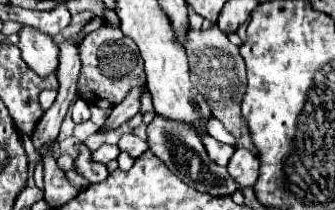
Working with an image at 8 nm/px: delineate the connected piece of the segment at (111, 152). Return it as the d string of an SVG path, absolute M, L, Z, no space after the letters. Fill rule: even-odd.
M100 146L96 152L92 152L92 162L100 162L100 164L108 164L110 160L114 160L120 154L118 146Z

